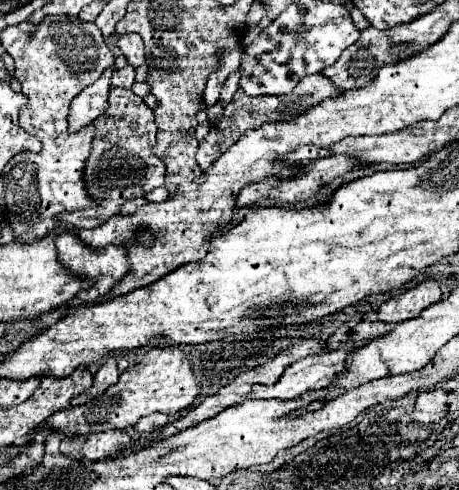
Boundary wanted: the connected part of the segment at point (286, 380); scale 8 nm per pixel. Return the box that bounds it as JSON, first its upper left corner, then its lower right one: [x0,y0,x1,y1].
[246,344,360,400]

